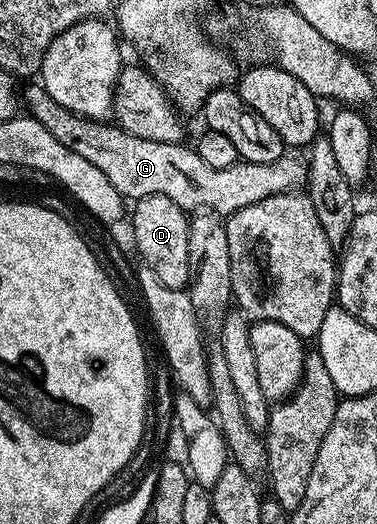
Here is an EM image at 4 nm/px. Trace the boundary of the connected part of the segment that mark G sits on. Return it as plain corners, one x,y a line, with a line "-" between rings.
36,82
23,89
22,104
27,115
46,126
54,138
74,150
79,157
86,158
91,165
98,166
110,180
115,190
129,201
141,200
150,194
162,194
170,198
170,202
178,202
185,210
209,208
225,218
233,212
252,206
262,198
274,194
282,194
305,187
308,169
299,155
285,154
274,162
250,162
240,160
234,166
226,166
226,170
214,170
214,166
206,166
202,158
198,158
195,147
181,142
150,142
150,138
134,138
134,134
126,134
115,123
88,120
84,116
76,116
66,106
58,106
50,94

